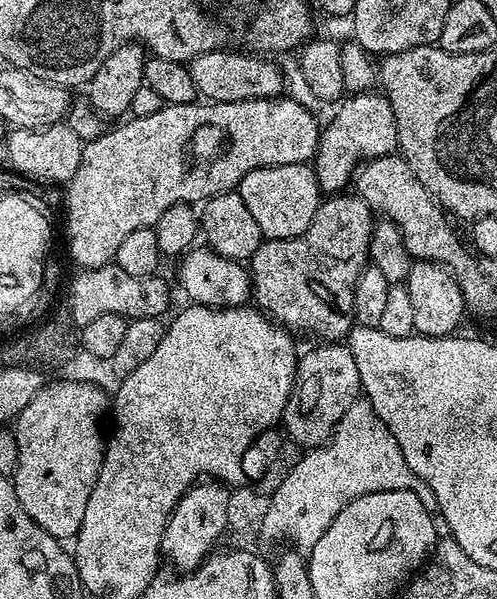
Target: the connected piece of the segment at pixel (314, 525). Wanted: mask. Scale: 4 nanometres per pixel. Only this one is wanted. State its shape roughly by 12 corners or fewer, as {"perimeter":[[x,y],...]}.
{"perimeter":[[358,399],[300,454],[259,533],[307,555],[349,501],[435,491]]}

